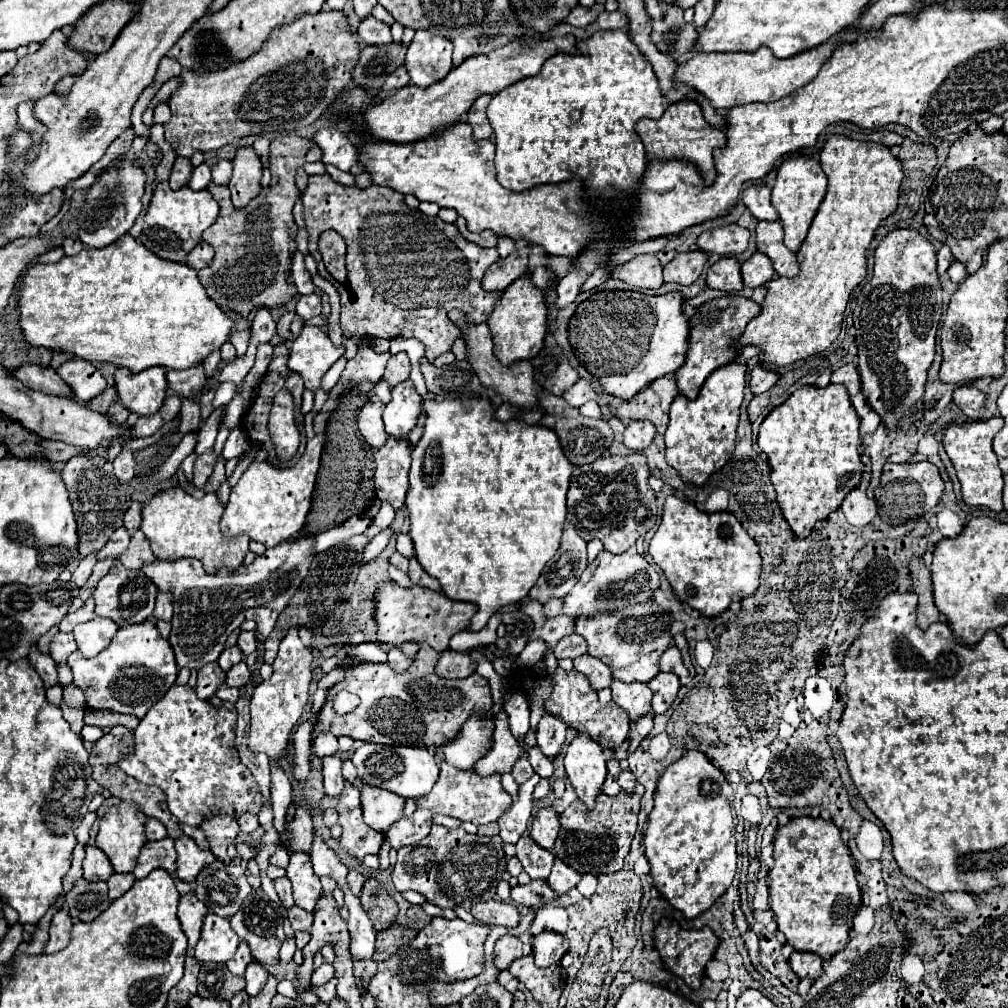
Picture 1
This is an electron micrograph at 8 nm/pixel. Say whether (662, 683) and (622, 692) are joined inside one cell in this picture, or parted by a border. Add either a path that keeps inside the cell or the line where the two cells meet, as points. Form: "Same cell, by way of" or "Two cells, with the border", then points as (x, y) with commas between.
Two cells, with the border (648, 684), (648, 687), (650, 687), (650, 689), (652, 689), (653, 691), (652, 714)

